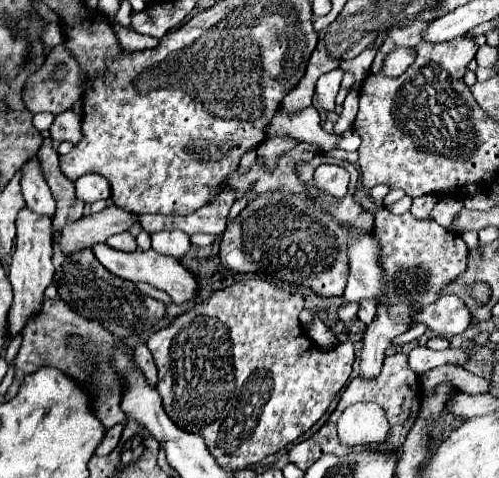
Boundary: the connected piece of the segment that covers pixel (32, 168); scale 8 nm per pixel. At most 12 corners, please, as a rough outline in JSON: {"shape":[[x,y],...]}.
{"shape":[[39,157],[21,165],[21,191],[27,207],[53,217],[55,201]]}

